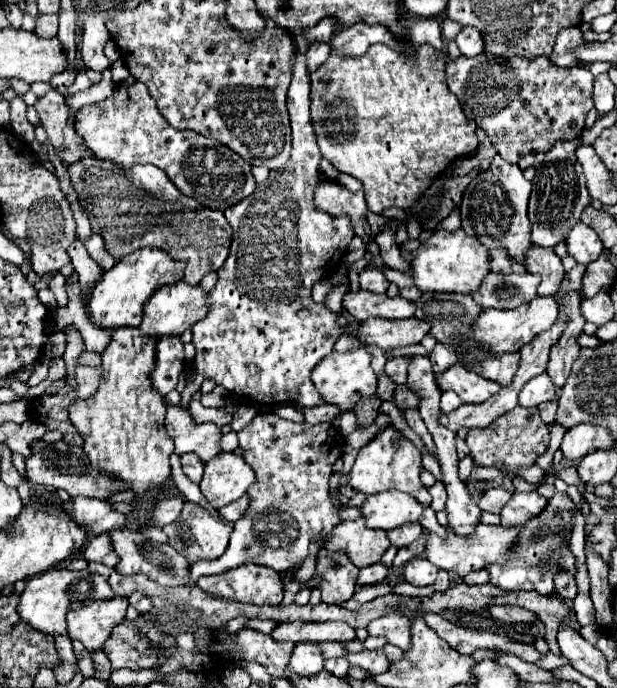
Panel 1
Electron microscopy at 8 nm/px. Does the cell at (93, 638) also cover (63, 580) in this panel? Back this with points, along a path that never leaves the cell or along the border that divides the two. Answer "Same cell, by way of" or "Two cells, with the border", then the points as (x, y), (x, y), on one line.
Two cells, with the border (67, 634), (68, 624), (66, 615), (68, 611), (89, 606), (94, 601), (112, 598), (115, 594)

